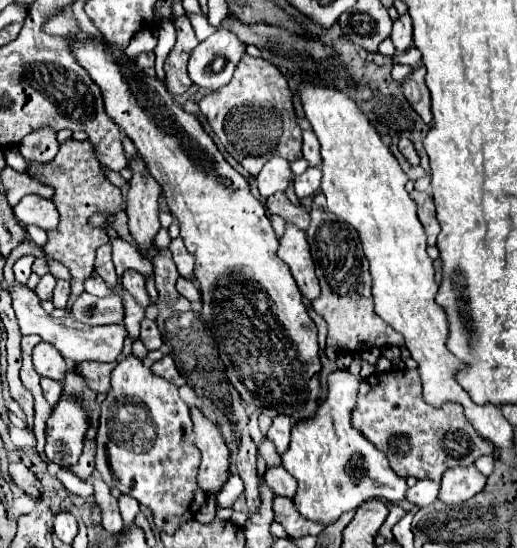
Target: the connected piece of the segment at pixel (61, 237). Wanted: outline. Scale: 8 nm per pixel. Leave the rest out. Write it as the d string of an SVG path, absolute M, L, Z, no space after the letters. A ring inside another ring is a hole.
M67 138L65 142L61 142L59 152L51 162L27 162L25 174L55 190L51 200L57 206L61 218L59 218L59 226L47 232L47 244L41 248L49 258L61 262L69 270L71 296L79 296L85 290L83 282L93 274L97 248L109 242L107 230L89 226L89 218L95 212L101 212L103 216L117 214L123 202L121 190L113 186L103 174L103 164L97 160L89 140L79 142L79 140Z

